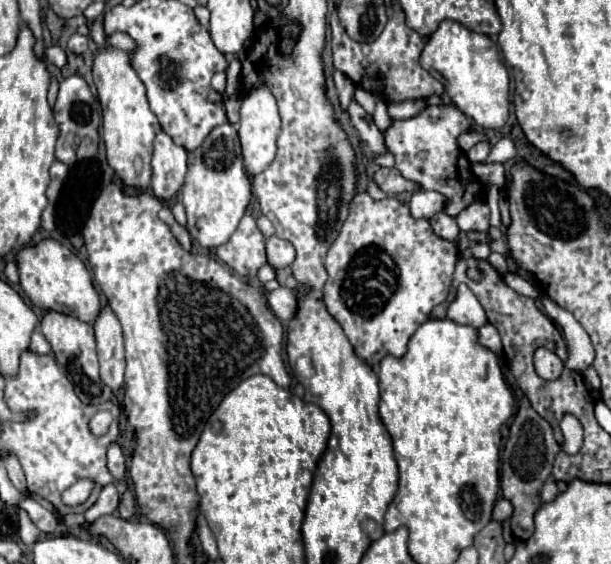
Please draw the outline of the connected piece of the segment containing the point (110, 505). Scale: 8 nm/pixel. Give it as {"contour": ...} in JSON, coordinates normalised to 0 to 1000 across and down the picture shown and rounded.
{"contour":[[[185,856],[172,860],[169,871],[164,872],[164,878],[159,885],[159,892],[139,906],[139,924],[142,927],[152,927],[155,920],[162,920],[165,913],[182,913],[188,910],[195,895],[195,874],[191,874],[191,863]]]}

